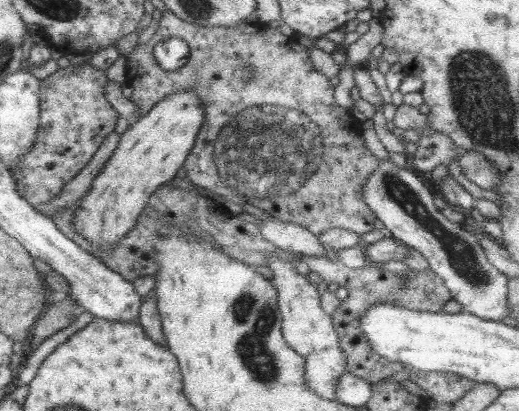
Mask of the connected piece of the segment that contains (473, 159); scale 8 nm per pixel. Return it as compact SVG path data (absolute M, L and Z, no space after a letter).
M463 151L458 157L458 161L462 174L465 174L479 188L491 190L502 177L500 170L488 158L485 158L484 154L477 151Z

